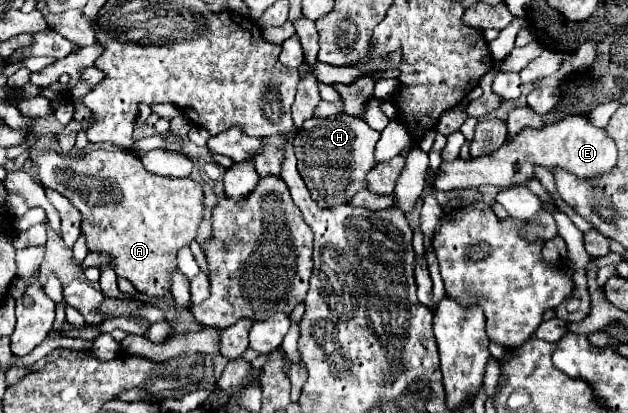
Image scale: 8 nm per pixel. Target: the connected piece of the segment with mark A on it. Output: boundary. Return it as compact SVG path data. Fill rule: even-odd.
M26 147L24 153L32 159L44 187L52 187L64 197L68 197L82 213L82 231L90 251L110 253L114 257L114 267L118 277L130 279L130 283L148 297L162 297L170 289L170 271L176 267L176 253L180 247L190 245L196 237L196 229L202 217L204 195L202 187L192 179L160 177L144 169L138 155L132 151L104 151L96 149L72 157L68 153L58 153L52 149Z

